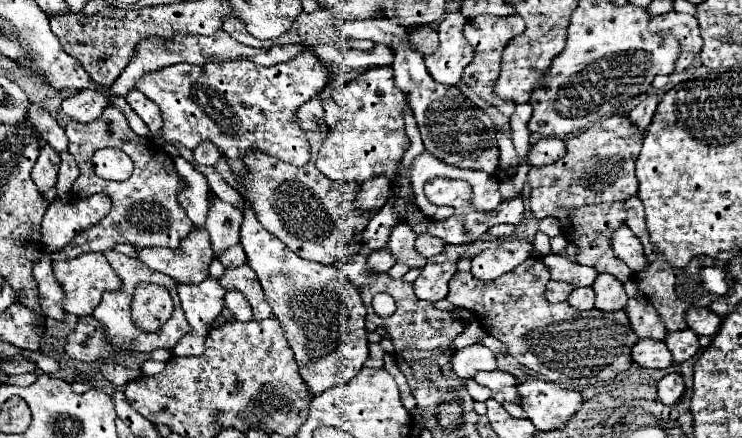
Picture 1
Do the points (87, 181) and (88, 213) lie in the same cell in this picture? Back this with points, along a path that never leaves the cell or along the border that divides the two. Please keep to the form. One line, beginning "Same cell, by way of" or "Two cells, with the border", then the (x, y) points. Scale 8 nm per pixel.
Two cells, with the border (75, 238), (80, 232), (95, 226), (108, 215), (108, 212), (111, 210), (111, 200), (109, 196), (102, 193), (91, 195), (86, 200), (70, 198)

